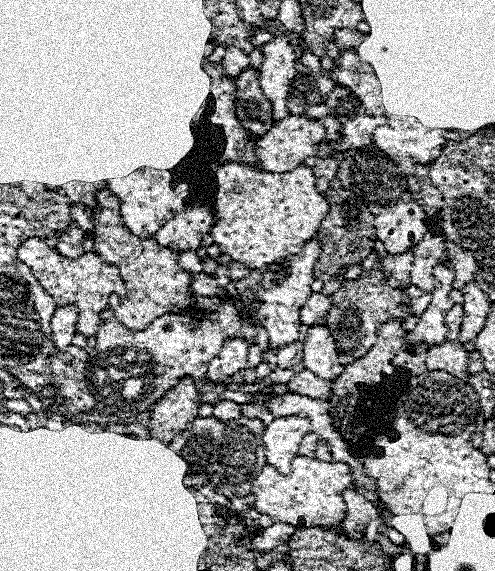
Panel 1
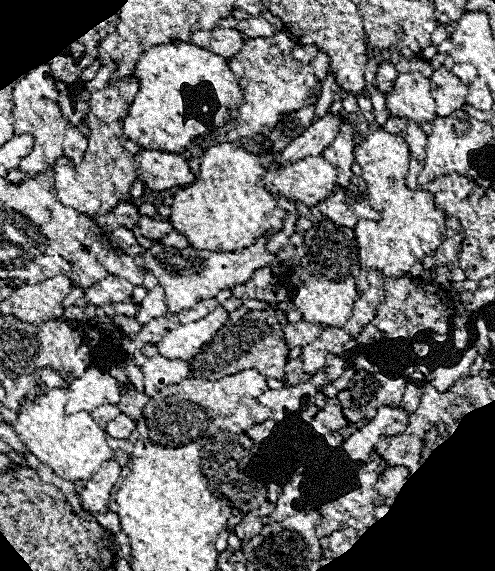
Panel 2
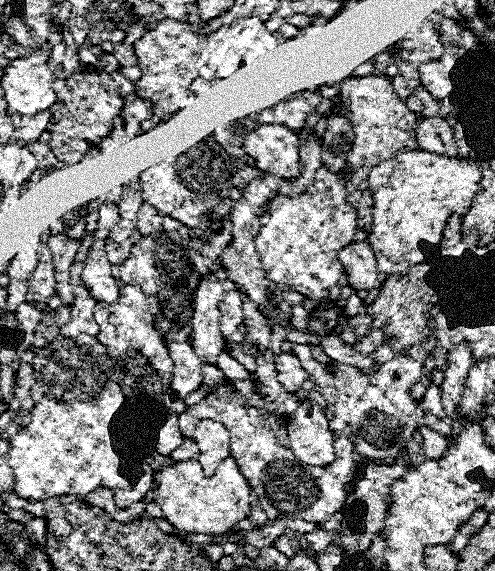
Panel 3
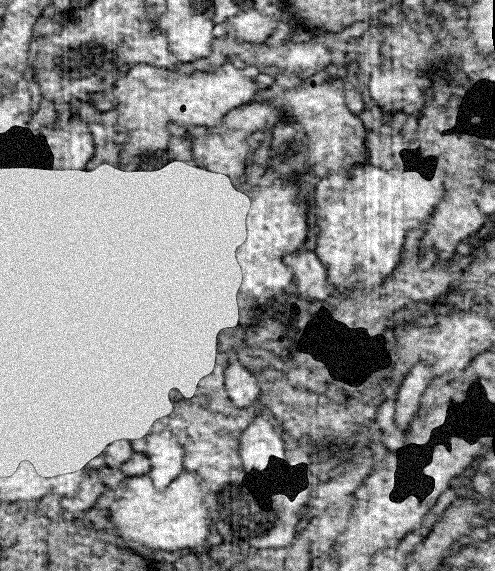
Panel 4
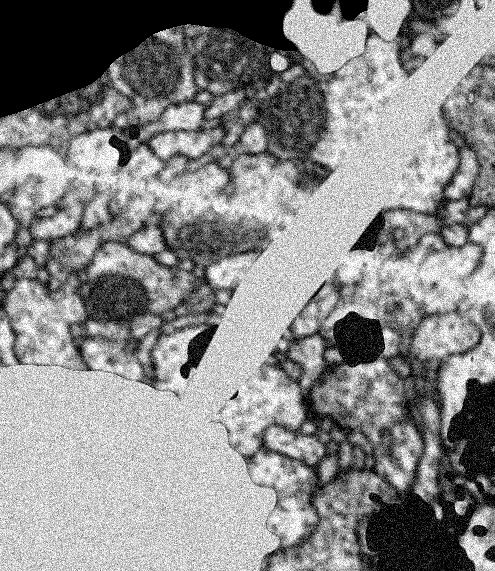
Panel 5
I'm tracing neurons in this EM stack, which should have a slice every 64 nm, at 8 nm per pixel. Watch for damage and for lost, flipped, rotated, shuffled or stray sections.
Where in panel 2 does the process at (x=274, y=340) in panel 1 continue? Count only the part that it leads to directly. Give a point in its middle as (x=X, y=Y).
(x=187, y=276)

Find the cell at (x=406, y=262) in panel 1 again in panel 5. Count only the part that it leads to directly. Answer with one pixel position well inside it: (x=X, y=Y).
(x=150, y=240)

